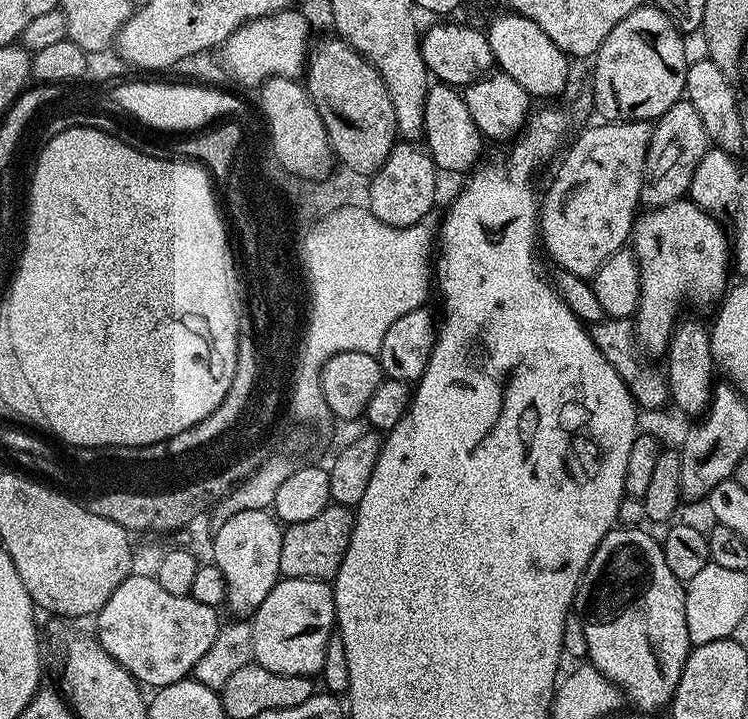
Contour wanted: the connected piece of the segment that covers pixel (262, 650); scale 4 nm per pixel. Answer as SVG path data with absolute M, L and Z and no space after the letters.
M281 578L270 594L266 594L262 606L256 608L251 621L254 634L252 659L266 670L274 670L274 674L319 677L335 623L336 603L331 587L325 581Z

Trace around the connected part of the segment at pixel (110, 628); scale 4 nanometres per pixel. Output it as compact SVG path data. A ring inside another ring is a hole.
M155 575L127 576L110 594L106 606L96 613L94 623L100 627L98 639L133 678L153 689L164 688L191 677L192 668L210 650L210 645L222 627L217 609L202 606L192 595L170 594L157 582Z

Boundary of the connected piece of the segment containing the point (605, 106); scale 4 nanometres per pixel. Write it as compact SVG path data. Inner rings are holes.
M645 6L634 10L634 14L626 14L614 30L602 42L602 46L597 50L592 68L592 85L590 91L594 101L595 111L601 112L601 117L611 118L613 123L627 122L631 120L644 120L655 122L659 120L670 106L674 106L685 95L684 83L690 63L690 55L684 49L685 37L678 29L676 23L663 12L661 8L655 6Z

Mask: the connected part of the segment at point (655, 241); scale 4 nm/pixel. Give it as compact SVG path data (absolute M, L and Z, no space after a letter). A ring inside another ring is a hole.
M688 198L675 200L661 208L648 208L645 213L644 217L641 215L635 221L630 237L630 247L636 253L640 267L640 301L636 307L634 323L640 347L649 357L656 358L659 352L661 355L668 351L672 330L678 323L684 300L689 300L692 304L715 305L725 295L730 284L730 236L725 225L723 228L713 213L703 212Z

